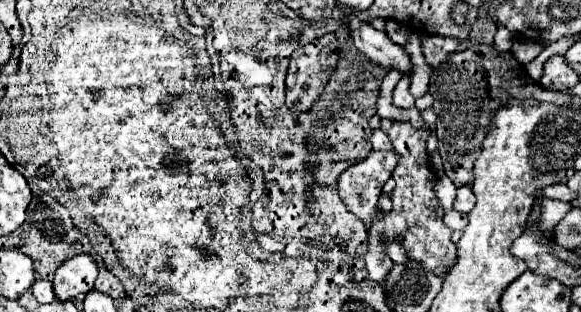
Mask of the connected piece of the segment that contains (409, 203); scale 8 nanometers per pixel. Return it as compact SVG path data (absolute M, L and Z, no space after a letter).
M395 121L387 133L395 147L395 153L399 155L399 163L393 171L393 179L397 185L393 191L393 211L389 215L383 215L383 219L373 219L373 227L369 231L369 251L365 255L369 277L377 283L385 283L385 275L393 265L393 261L383 251L383 241L399 241L405 247L409 259L417 259L419 263L423 263L423 267L429 267L429 271L443 277L455 265L457 247L451 241L453 231L443 223L445 211L433 191L437 177L429 165L429 155L425 147L429 131Z

